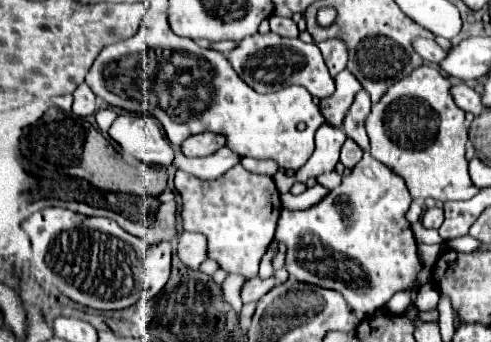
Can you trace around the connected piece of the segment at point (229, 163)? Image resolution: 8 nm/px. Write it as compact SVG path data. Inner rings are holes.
M177 148L173 164L185 172L199 176L199 178L213 180L213 178L219 178L221 174L225 174L235 164L239 164L239 160L241 160L241 156L233 154L233 150L229 150L229 148L221 148L215 154L203 156L203 158L189 158L189 156L181 154L181 150Z

